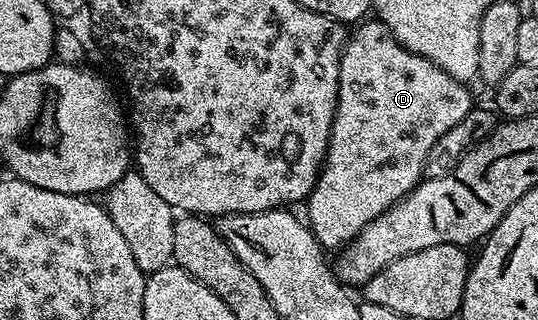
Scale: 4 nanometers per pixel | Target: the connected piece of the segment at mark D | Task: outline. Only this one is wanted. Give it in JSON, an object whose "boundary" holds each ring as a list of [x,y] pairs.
{"boundary":[[[363,20],[349,31],[340,56],[338,103],[326,160],[318,174],[318,183],[304,203],[305,221],[323,251],[341,251],[364,227],[372,224],[376,216],[388,212],[392,204],[408,196],[408,192],[422,181],[432,144],[436,144],[448,128],[456,128],[472,108],[470,94],[466,90],[469,90],[467,83],[457,82],[444,72],[444,68],[432,64],[432,60],[399,44],[384,23]]]}

